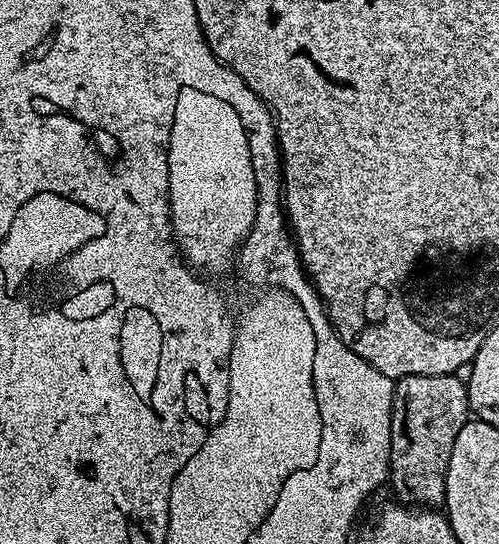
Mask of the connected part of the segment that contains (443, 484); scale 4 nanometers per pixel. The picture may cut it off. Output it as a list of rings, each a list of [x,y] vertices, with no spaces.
[[[410,375],[398,380],[393,393],[393,405],[391,406],[391,465],[389,468],[389,487],[395,490],[394,498],[404,505],[417,507],[438,508],[439,502],[446,500],[449,495],[449,457],[453,457],[453,441],[457,441],[457,433],[469,421],[469,408],[467,406],[467,385],[457,381],[454,375]]]

